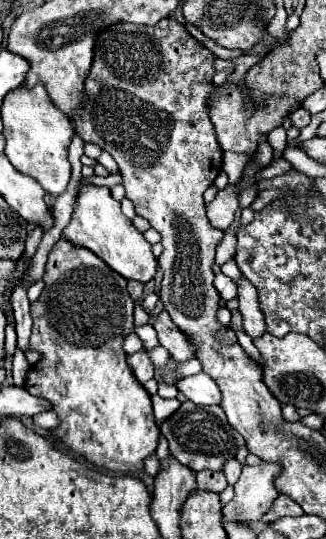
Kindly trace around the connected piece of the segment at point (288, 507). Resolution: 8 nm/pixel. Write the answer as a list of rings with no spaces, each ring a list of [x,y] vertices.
[[[279,495],[279,497],[273,501],[271,509],[263,515],[263,523],[273,523],[273,521],[285,517],[285,515],[297,517],[297,515],[303,515],[303,509],[301,509],[291,497],[287,497],[287,495]]]

